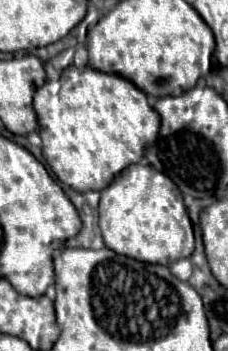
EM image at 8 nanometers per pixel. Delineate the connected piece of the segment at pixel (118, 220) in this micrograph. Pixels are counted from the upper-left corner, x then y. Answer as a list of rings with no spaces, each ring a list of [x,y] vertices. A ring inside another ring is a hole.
[[[143,162],[127,166],[111,186],[101,190],[99,228],[107,248],[149,264],[189,258],[195,248],[191,220],[175,182]]]

